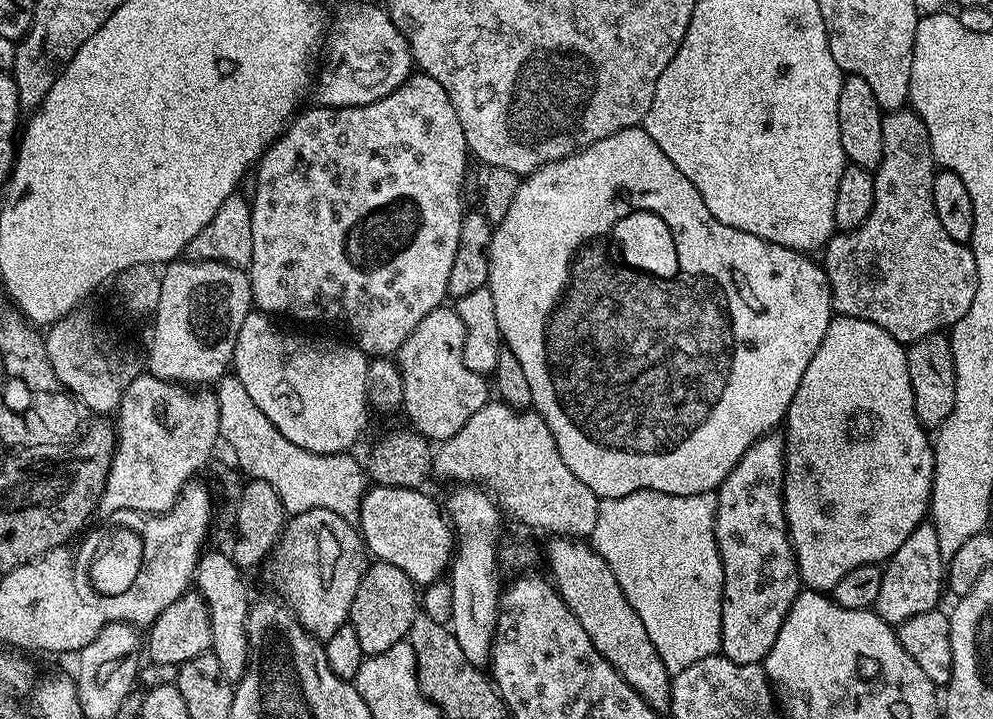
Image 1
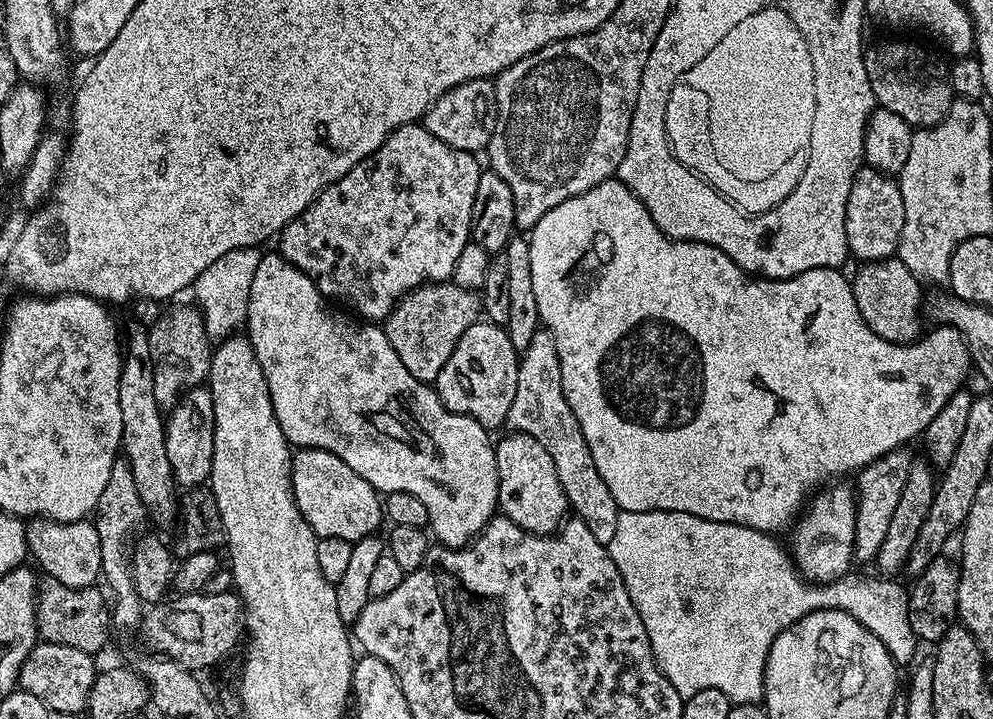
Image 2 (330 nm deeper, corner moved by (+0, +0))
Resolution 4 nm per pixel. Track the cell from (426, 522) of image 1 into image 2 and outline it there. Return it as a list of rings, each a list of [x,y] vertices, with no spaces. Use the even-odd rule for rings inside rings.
[[[305,448],[293,455],[292,493],[302,518],[306,518],[310,530],[314,530],[318,538],[325,536],[355,542],[373,535],[382,521],[382,500],[376,488],[370,486],[362,474],[354,474],[342,458],[326,450]]]

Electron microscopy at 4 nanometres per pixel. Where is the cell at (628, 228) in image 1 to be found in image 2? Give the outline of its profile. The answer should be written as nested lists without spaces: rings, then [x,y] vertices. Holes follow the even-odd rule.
[[[619,178],[602,182],[574,198],[566,198],[566,202],[554,206],[554,210],[546,210],[546,214],[542,214],[540,221],[531,228],[527,241],[530,246],[530,278],[534,282],[534,299],[538,301],[540,323],[552,335],[556,343],[560,373],[562,374],[562,390],[566,394],[566,402],[570,402],[570,410],[574,410],[574,418],[578,418],[578,426],[582,426],[582,438],[586,438],[586,446],[590,446],[590,458],[594,458],[594,466],[598,466],[598,474],[602,474],[602,482],[606,482],[606,490],[610,490],[610,494],[614,497],[614,502],[619,506],[621,512],[645,512],[646,510],[685,512],[714,522],[726,522],[727,524],[753,528],[759,532],[780,534],[776,532],[782,531],[788,523],[789,527],[799,517],[806,501],[821,486],[843,477],[840,476],[843,472],[859,473],[861,468],[866,467],[870,462],[874,462],[882,454],[907,445],[909,443],[907,440],[912,440],[915,436],[917,439],[926,430],[926,426],[930,426],[934,414],[938,414],[938,410],[942,410],[942,406],[946,406],[946,402],[955,392],[961,391],[963,384],[960,383],[967,378],[968,368],[970,372],[968,343],[957,328],[933,327],[934,330],[928,337],[925,335],[923,338],[917,338],[910,344],[886,342],[886,338],[878,338],[878,334],[874,334],[874,330],[870,330],[870,326],[866,326],[862,314],[858,314],[858,302],[854,302],[849,277],[847,275],[844,277],[843,271],[834,268],[815,268],[814,270],[806,270],[806,274],[798,274],[794,278],[786,278],[785,280],[757,278],[743,272],[728,255],[722,254],[721,248],[693,240],[672,240],[652,220],[644,203]]]

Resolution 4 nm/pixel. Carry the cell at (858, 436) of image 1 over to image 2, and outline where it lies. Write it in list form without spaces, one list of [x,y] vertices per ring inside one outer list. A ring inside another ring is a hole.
[[[836,482],[823,490],[817,491],[807,501],[806,507],[801,511],[795,521],[796,533],[792,536],[792,548],[790,544],[790,555],[795,563],[796,569],[801,576],[809,582],[831,582],[842,580],[849,575],[851,564],[854,564],[854,518],[856,517],[856,493],[851,487],[848,488],[844,482]]]

